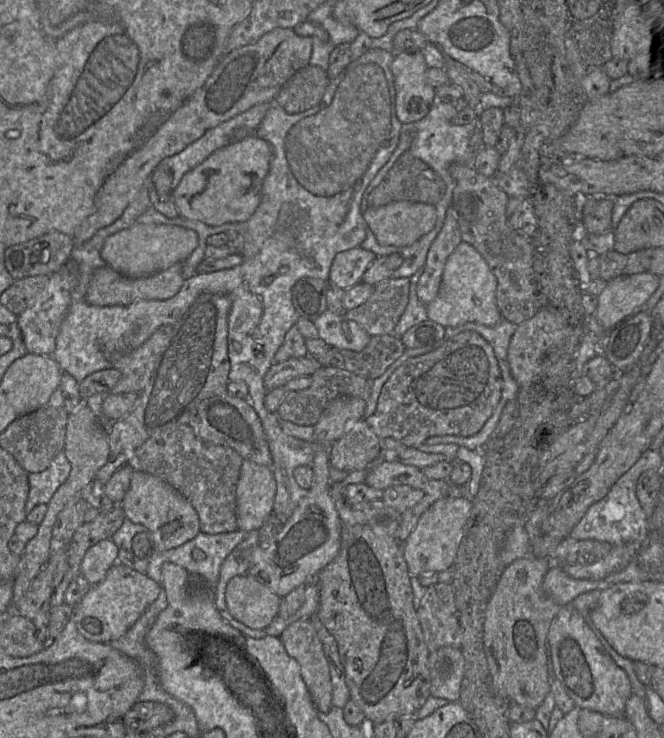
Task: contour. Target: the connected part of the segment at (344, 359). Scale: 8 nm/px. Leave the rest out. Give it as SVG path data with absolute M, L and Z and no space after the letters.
M395 335L371 336L368 345L360 352L331 347L321 357L315 357L321 367L332 366L369 379L380 377L399 358L406 347Z

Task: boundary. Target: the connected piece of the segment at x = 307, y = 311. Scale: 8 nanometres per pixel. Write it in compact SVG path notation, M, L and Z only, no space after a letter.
M302 278L294 284L292 302L300 317L314 323L327 310L327 282L315 278Z

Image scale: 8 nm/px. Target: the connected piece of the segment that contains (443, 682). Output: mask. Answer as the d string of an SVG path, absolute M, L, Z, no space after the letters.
M443 646L428 656L431 696L458 701L464 675L464 657L459 647Z

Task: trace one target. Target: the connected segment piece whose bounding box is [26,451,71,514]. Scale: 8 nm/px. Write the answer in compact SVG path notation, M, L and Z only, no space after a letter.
M61 451L46 470L29 473L30 488L26 513L30 513L39 504L48 504L57 489L68 479L70 472L71 464L64 451Z

